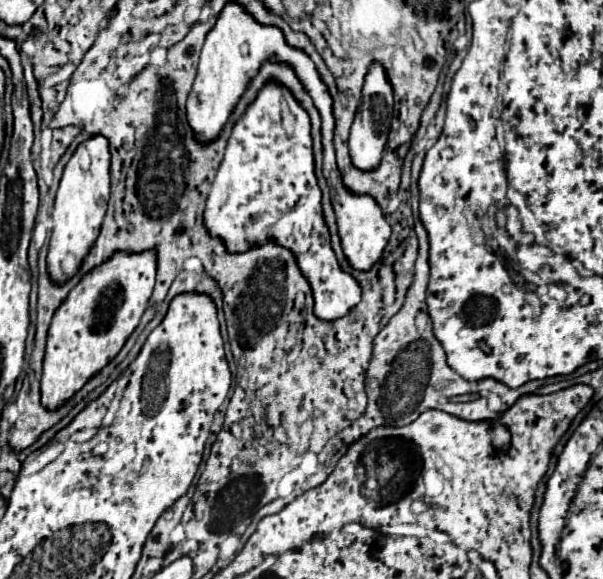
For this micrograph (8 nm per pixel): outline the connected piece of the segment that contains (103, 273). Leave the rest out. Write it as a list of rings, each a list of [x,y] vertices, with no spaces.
[[[156,249],[142,253],[112,253],[102,265],[88,271],[56,309],[46,343],[42,371],[42,405],[56,409],[68,401],[94,373],[98,373],[122,349],[128,335],[140,323],[156,279]]]

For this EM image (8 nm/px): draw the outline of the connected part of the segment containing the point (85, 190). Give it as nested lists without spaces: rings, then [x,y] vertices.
[[[94,135],[74,151],[72,159],[64,167],[60,187],[56,193],[56,203],[52,211],[52,237],[48,249],[48,271],[58,283],[64,283],[70,275],[64,269],[64,259],[74,257],[78,263],[86,257],[92,243],[98,237],[102,217],[110,199],[110,147],[104,135]]]

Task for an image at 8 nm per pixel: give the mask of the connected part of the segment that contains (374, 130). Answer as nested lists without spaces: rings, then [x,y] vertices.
[[[372,63],[368,69],[368,75],[364,79],[364,87],[362,87],[362,99],[356,111],[356,119],[352,123],[352,131],[350,131],[350,157],[352,163],[362,169],[362,171],[370,171],[374,167],[378,167],[380,163],[380,155],[386,147],[386,137],[390,131],[390,123],[392,123],[392,113],[394,113],[394,99],[392,99],[392,85],[388,81],[386,69],[382,63]]]

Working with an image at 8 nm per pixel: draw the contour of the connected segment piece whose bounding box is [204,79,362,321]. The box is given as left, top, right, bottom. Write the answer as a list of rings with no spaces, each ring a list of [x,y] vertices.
[[[270,79],[264,83],[244,115],[234,123],[206,201],[204,223],[210,235],[222,237],[232,253],[246,251],[268,237],[290,249],[312,285],[318,319],[334,321],[360,303],[360,285],[340,269],[322,215],[322,191],[314,175],[310,115],[280,81]]]

